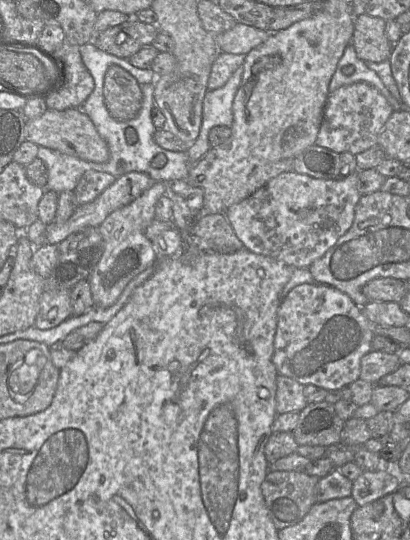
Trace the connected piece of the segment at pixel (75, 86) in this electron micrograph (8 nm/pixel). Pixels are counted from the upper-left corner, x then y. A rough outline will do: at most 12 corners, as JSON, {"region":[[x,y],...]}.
{"region":[[65,38],[54,53],[64,61],[66,79],[45,97],[47,109],[81,108],[94,79],[79,46]]}

